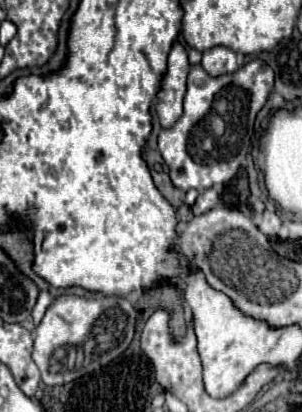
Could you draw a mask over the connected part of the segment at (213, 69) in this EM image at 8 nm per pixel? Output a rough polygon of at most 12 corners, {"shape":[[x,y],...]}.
{"shape":[[228,47],[202,53],[204,71],[212,77],[238,69],[236,53]]}

